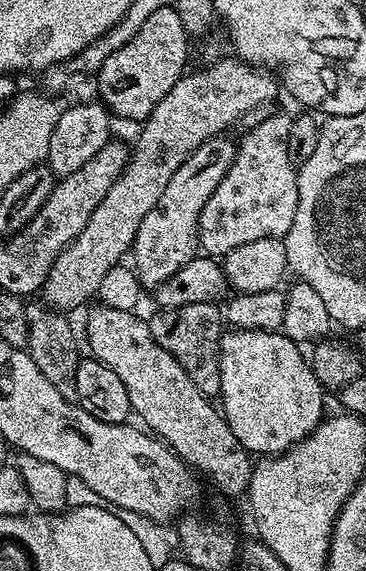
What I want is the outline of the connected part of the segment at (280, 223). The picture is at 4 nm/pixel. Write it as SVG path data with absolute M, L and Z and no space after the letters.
M274 112L262 124L258 124L252 130L243 135L244 139L236 146L236 155L226 172L222 176L222 184L214 188L214 196L206 200L206 208L202 208L202 216L198 224L198 246L205 255L225 256L244 244L253 243L254 240L262 240L263 237L283 239L290 232L294 224L294 212L298 208L298 184L296 176L297 167L290 160L286 140L290 136L290 124L293 115Z

